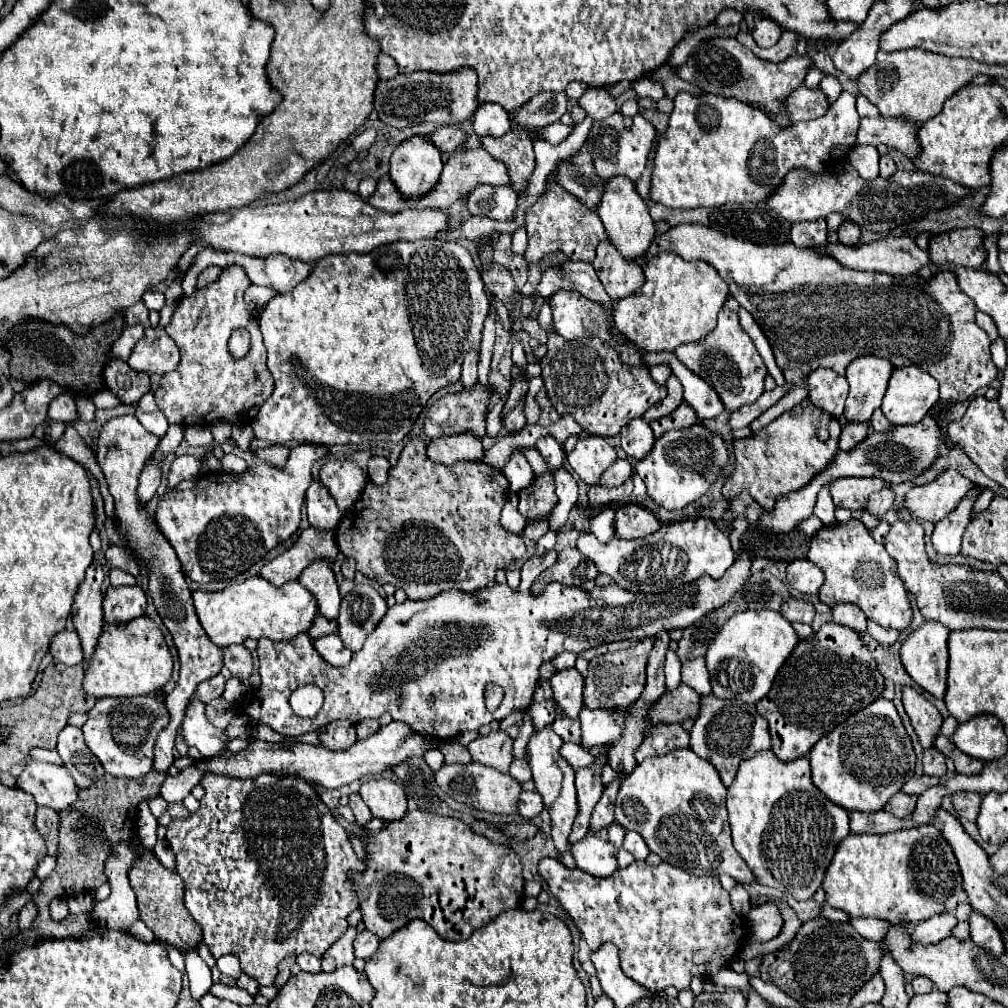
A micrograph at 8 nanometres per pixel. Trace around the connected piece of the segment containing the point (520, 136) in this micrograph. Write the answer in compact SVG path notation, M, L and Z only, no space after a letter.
M514 127L502 137L482 137L480 143L494 159L508 163L508 171L512 171L512 189L516 193L526 189L526 181L534 171L534 151L528 133Z

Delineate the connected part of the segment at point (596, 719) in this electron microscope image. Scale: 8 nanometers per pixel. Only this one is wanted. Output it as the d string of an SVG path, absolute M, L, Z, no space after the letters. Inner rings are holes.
M584 707L578 715L582 721L582 747L602 747L616 741L622 735L622 723L626 715L626 709L590 711Z

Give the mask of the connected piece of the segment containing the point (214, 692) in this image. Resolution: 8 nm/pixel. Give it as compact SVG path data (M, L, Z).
M214 675L214 677L200 683L200 687L196 689L196 695L192 695L192 699L200 699L202 703L210 703L212 699L220 697L222 691L224 691L224 677Z

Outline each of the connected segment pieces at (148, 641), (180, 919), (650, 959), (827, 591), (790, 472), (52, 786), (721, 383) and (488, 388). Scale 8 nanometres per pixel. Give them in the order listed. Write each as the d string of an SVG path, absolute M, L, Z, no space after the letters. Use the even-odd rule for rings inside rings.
M142 615L128 623L128 627L104 627L88 667L84 669L84 691L102 697L132 697L148 695L164 687L172 677L172 655L158 625Z
M144 849L140 857L134 861L130 873L130 887L136 893L138 899L138 909L140 909L140 919L146 923L148 929L152 929L158 941L164 941L168 945L174 945L178 951L186 953L190 949L196 949L198 943L202 941L202 931L194 923L194 919L184 911L184 883L182 879L160 865L156 855L150 849Z
M542 859L538 867L540 877L548 883L550 893L556 895L560 905L568 911L584 941L596 951L606 941L614 943L620 951L620 967L624 975L650 991L664 991L668 985L676 989L688 989L690 979L700 975L712 979L720 969L730 967L732 957L738 953L746 933L740 933L740 915L734 913L728 891L720 885L716 875L696 877L674 865L660 863L648 865L646 861L634 861L628 869L616 869L610 877L598 879L580 869L568 869L558 859Z
M860 519L850 523L820 529L810 543L808 559L818 565L826 581L820 589L820 601L826 605L854 603L866 617L882 627L892 627L904 631L912 623L912 607L908 591L896 573L896 559L886 551L882 543L876 543Z
M808 399L790 411L776 417L770 425L748 439L734 441L734 471L726 477L722 497L736 499L744 489L764 509L772 511L776 499L796 489L806 487L818 473L822 473L838 453L840 423L836 417L812 405Z
M30 761L18 777L16 787L34 795L38 805L52 807L54 811L62 811L74 803L78 795L78 787L66 767L42 761Z
M722 307L718 313L716 329L696 343L682 343L676 347L674 355L696 375L700 375L710 387L716 389L720 401L728 411L736 411L738 407L756 401L764 393L764 379L768 375L762 357L758 355L752 339L742 329L738 321L738 313Z
M476 383L472 389L462 389L458 393L440 397L430 407L430 411L426 415L426 421L424 421L424 433L426 433L428 441L458 435L458 433L466 433L466 431L470 431L470 433L474 433L474 437L482 439L486 435L486 409L488 409L488 403L490 403L492 395L494 395L492 385Z

